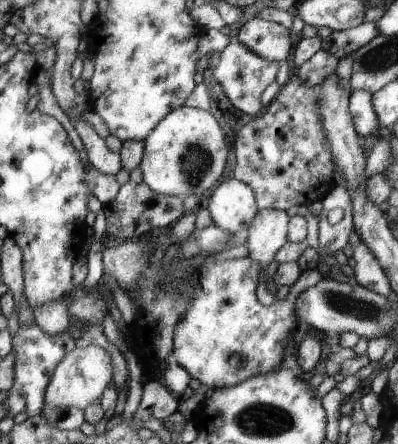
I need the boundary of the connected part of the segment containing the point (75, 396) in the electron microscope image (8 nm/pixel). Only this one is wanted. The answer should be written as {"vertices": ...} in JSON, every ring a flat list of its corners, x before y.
{"vertices":[[89,345,84,348,74,348,56,366,46,388,44,406,52,406,52,408,68,406,76,410,86,410,92,402,102,398,105,388,113,379,113,370,112,357,103,347]]}

